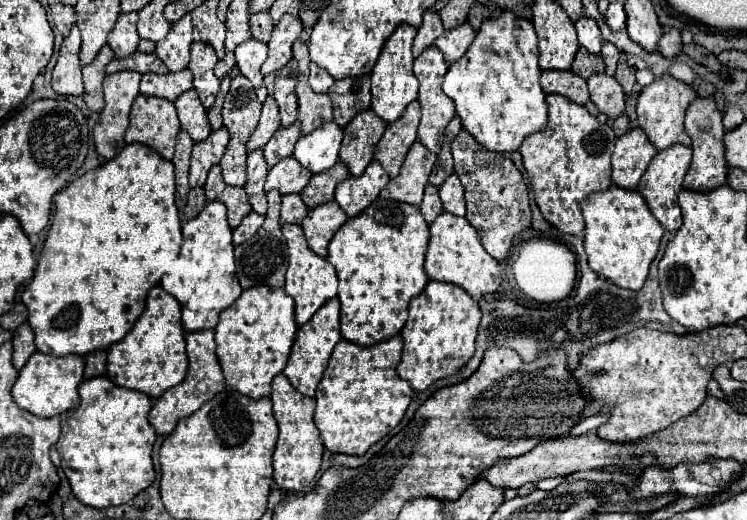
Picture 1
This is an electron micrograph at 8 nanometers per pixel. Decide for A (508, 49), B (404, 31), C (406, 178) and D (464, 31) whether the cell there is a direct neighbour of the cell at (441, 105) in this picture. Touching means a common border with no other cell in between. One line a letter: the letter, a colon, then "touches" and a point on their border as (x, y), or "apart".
A: touches (446, 94)
B: touches (416, 77)
C: touches (425, 147)
D: touches (441, 54)

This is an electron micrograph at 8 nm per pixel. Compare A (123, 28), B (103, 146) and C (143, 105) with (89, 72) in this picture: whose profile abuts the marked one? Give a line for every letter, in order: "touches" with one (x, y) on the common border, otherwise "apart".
A: touches (111, 49)
B: touches (102, 93)
C: apart

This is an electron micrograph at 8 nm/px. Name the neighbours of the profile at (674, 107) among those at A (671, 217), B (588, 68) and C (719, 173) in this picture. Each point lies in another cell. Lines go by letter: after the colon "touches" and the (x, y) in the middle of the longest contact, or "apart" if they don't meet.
A: touches (674, 144)
B: apart
C: touches (684, 120)

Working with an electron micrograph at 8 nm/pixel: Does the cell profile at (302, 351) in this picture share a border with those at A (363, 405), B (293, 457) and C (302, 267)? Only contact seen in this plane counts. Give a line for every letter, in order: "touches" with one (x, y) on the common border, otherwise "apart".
A: touches (325, 367)
B: touches (295, 387)
C: touches (317, 310)

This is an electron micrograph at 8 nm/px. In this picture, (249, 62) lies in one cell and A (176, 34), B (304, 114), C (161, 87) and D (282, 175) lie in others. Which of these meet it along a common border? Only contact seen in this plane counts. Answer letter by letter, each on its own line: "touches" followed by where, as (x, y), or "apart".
A: apart
B: apart
C: apart
D: apart

